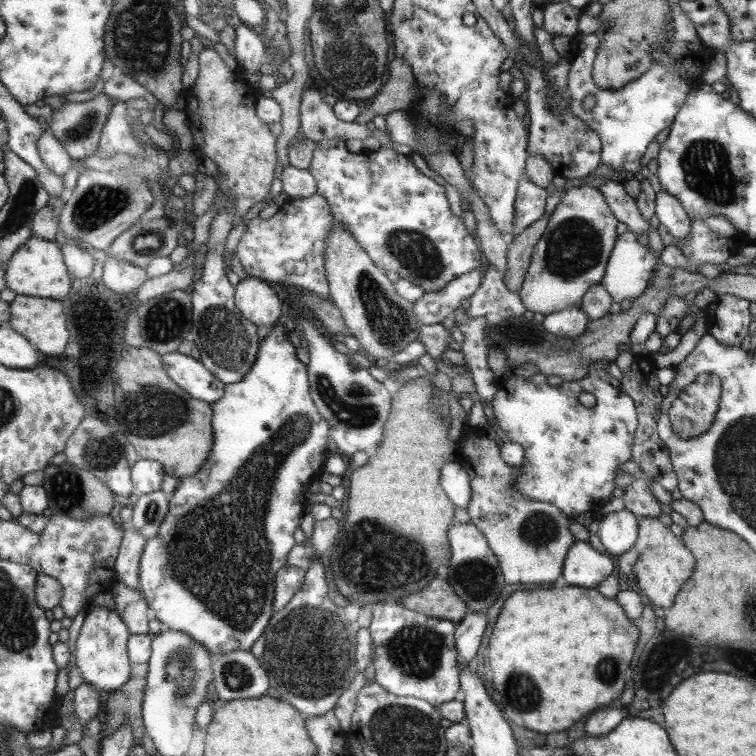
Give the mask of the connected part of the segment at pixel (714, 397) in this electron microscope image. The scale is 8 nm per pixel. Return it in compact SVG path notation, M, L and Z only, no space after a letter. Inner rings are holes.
M700 374L670 407L672 431L682 440L705 434L713 426L720 401L721 379L716 374Z

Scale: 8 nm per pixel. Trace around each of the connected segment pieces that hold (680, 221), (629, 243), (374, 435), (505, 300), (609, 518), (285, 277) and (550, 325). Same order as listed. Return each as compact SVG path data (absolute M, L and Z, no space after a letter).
M660 189L656 193L655 214L659 218L659 224L666 226L668 233L673 236L675 242L688 239L692 231L692 219L682 207L682 203L668 194L666 189Z
M626 231L618 236L617 246L609 258L608 270L601 285L610 293L614 302L632 299L645 294L649 290L650 278L654 275L657 261L654 252L648 246L644 246L636 239L637 233Z
M296 315L294 322L302 328L310 350L308 365L314 405L332 426L331 434L337 447L346 455L352 455L358 450L374 452L385 442L383 432L389 420L390 408L393 408L388 390L380 382L376 382L367 369L354 364L349 353L338 352L316 327L316 321Z
M490 264L482 276L478 290L469 298L471 305L467 308L468 318L485 317L496 312L500 318L522 316L527 311L518 293L510 291L504 283L500 270Z
M625 508L608 513L597 522L597 534L607 554L621 555L634 546L639 534L639 519Z
M318 193L300 202L284 203L270 219L250 219L240 239L236 256L248 277L267 280L268 283L294 285L316 293L322 298L330 296L328 273L326 272L326 247L328 233L334 227L332 206Z
M570 307L545 315L542 320L544 328L558 336L578 336L584 332L588 324L588 315L582 307Z

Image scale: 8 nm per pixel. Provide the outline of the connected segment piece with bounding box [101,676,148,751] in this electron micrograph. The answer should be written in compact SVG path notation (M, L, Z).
M134 676L126 686L119 688L118 692L110 693L106 696L106 717L101 722L106 730L102 730L105 738L114 734L122 726L130 722L132 734L134 734L134 744L139 750L142 736L145 732L144 717L142 716L142 704L145 700L146 676L141 678Z

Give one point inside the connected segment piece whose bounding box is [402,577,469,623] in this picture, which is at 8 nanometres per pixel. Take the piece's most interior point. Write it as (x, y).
(438, 600)

